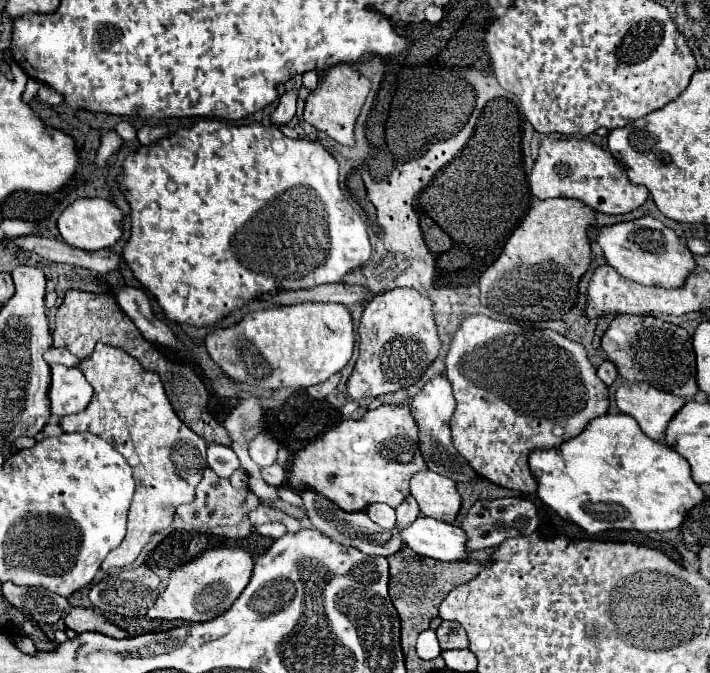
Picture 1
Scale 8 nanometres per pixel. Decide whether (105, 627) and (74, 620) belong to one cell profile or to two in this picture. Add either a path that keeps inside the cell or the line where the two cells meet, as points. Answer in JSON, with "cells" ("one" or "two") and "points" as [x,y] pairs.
{"cells":"one","points":[[100,626]]}

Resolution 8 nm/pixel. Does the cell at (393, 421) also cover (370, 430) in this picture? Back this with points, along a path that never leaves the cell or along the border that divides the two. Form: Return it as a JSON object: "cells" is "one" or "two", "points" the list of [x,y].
{"cells":"one","points":[[382,429]]}

